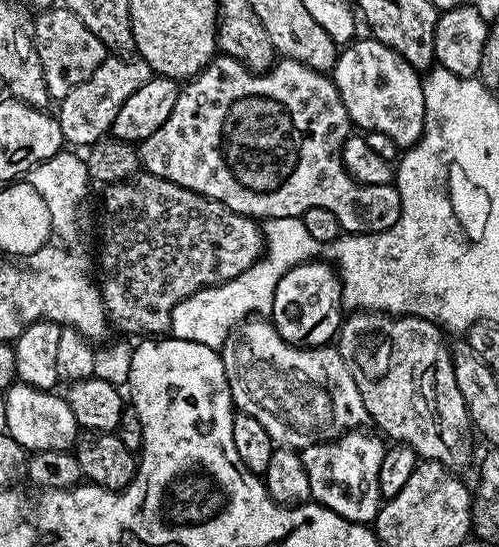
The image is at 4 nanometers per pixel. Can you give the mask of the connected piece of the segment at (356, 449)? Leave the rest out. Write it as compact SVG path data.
M362 428L347 430L333 442L318 442L300 453L304 472L308 472L311 499L319 506L336 512L341 518L347 518L349 522L370 524L377 516L380 505L380 460L384 460L387 447L382 446L383 439L377 433L374 435L366 432Z

